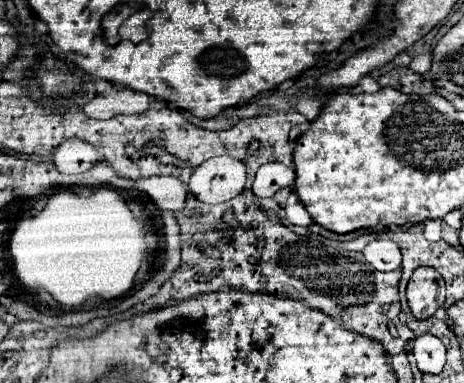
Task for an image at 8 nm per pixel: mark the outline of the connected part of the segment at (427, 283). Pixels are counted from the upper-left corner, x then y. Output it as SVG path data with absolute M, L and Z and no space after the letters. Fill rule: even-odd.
M417 268L407 286L407 302L415 318L431 318L445 302L445 280L433 268Z

